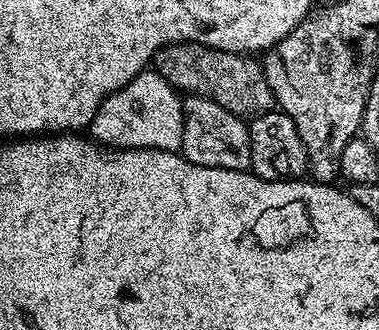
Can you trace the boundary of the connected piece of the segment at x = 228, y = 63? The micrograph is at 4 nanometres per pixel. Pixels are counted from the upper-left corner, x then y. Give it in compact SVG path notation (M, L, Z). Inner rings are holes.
M177 42L155 52L152 66L183 95L212 100L220 108L228 108L237 118L250 120L275 109L274 93L268 88L266 73L257 57L224 52L195 42Z

